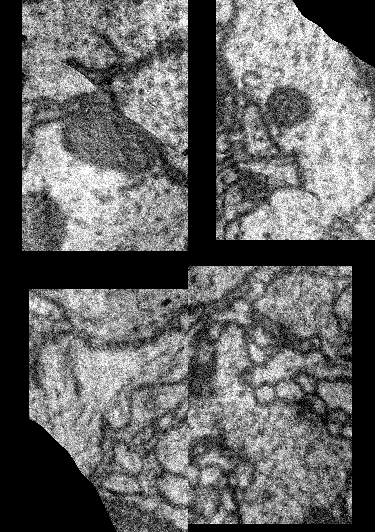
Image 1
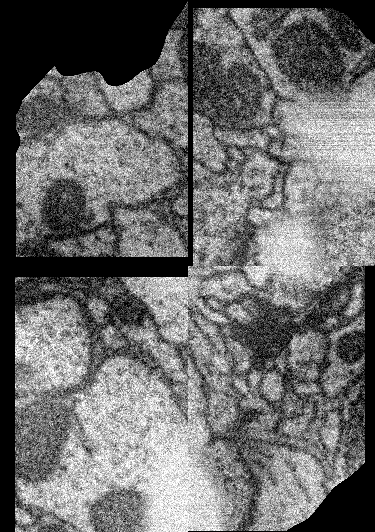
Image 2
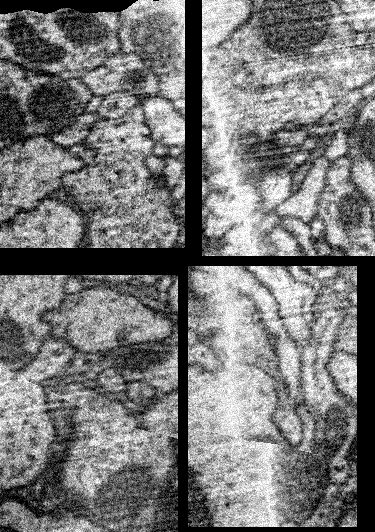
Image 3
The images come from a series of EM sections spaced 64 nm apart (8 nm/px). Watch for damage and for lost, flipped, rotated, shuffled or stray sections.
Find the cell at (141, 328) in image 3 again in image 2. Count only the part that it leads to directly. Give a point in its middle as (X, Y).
(149, 249)

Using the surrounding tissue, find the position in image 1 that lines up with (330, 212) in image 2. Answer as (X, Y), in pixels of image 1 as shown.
(323, 428)

